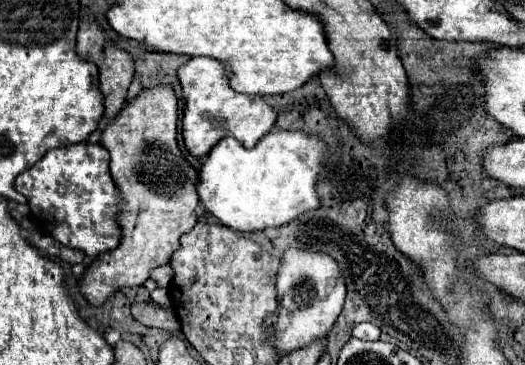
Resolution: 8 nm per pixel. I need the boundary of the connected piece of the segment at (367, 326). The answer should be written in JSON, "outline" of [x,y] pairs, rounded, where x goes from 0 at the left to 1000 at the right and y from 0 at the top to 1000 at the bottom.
{"outline":[[[686,885],[686,890],[674,896],[670,918],[690,929],[690,934],[716,934],[724,923],[724,901],[716,890],[709,890],[709,885]]]}

